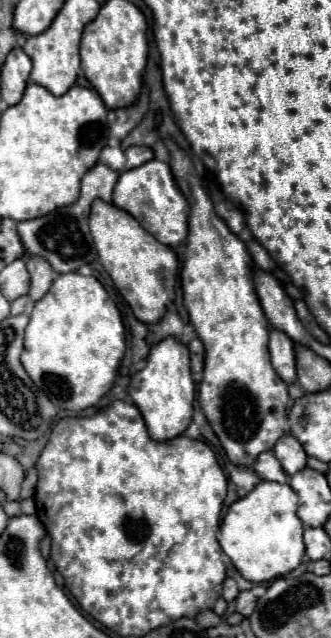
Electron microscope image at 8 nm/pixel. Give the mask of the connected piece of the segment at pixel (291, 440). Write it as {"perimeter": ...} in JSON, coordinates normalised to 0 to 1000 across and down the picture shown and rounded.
{"perimeter":[[[858,680],[822,702],[822,712],[840,718],[852,737],[882,746],[900,737],[912,737],[924,730],[924,708],[912,705],[912,696],[882,683],[882,680]]]}

